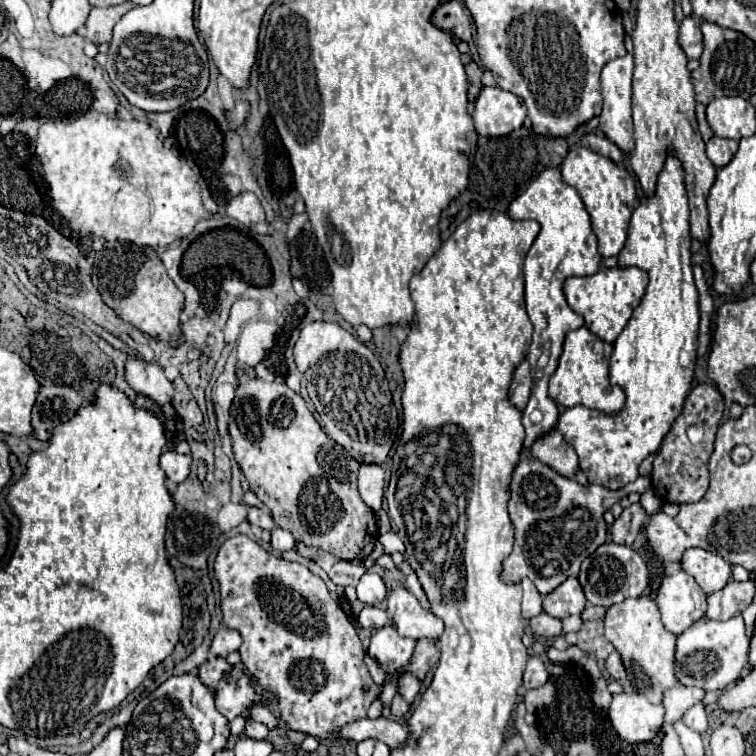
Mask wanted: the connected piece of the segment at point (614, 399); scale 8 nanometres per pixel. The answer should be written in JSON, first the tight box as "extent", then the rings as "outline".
{"extent":[549,327,625,415],"outline":[[[587,327],[575,329],[567,333],[563,355],[559,359],[557,371],[549,379],[549,397],[555,399],[561,407],[575,407],[583,405],[589,409],[603,411],[607,415],[613,415],[621,411],[625,405],[625,395],[619,387],[609,387],[609,359],[613,353],[613,345],[605,343],[597,335],[593,335]]]}

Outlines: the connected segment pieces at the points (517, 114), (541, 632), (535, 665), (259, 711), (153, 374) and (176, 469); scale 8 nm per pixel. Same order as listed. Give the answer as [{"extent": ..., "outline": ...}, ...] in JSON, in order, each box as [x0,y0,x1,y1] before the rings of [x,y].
[{"extent":[473,87,527,137],"outline":[[[483,87],[473,111],[473,123],[479,135],[501,137],[521,127],[527,117],[527,107],[521,97],[501,89]]]},{"extent":[529,613,561,639],"outline":[[[541,613],[533,619],[529,619],[529,627],[537,637],[547,637],[549,639],[549,637],[561,635],[561,621],[547,615],[547,613]]]},{"extent":[523,655,549,689],"outline":[[[537,655],[529,657],[525,673],[523,673],[523,685],[527,689],[535,689],[535,687],[545,685],[547,681],[549,681],[549,673],[547,673],[545,663],[541,661],[541,657],[537,657]]]},{"extent":[251,705,279,729],"outline":[[[261,705],[261,707],[253,707],[251,717],[257,719],[259,723],[267,725],[269,729],[277,729],[277,727],[279,727],[279,717],[277,717],[275,711],[271,709],[271,705],[265,705],[265,707],[263,707],[263,705]]]},{"extent":[125,359,175,407],"outline":[[[129,359],[125,365],[125,377],[135,393],[141,393],[141,395],[153,399],[161,407],[171,403],[175,387],[165,377],[165,373],[159,365],[147,363],[147,361],[143,363],[139,359]]]},{"extent":[159,451,191,483],"outline":[[[165,451],[159,459],[159,465],[171,483],[183,483],[189,477],[191,455],[179,455],[175,451]]]}]

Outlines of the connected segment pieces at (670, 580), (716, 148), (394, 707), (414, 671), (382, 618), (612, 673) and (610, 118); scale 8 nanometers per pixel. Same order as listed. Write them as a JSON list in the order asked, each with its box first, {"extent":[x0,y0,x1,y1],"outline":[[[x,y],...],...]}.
[{"extent":[657,569,707,635],"outline":[[[679,569],[677,573],[663,577],[661,587],[657,589],[657,607],[665,629],[673,635],[681,635],[705,615],[707,595],[691,575]]]},{"extent":[707,135,737,167],"outline":[[[713,135],[707,141],[707,157],[713,161],[715,167],[725,167],[725,163],[729,163],[729,159],[733,159],[735,153],[737,153],[735,139],[723,139]]]},{"extent":[391,695,409,719],"outline":[[[395,695],[393,703],[391,703],[391,715],[393,715],[395,719],[403,719],[403,717],[407,715],[407,711],[409,711],[409,705],[403,701],[401,695]]]},{"extent":[401,639,439,681],"outline":[[[419,639],[417,645],[415,645],[415,651],[413,651],[413,657],[411,657],[409,665],[403,667],[401,673],[411,673],[419,681],[423,681],[437,661],[439,661],[439,649],[437,649],[437,645],[433,641]]]},{"extent":[357,605,387,629],"outline":[[[365,605],[357,617],[359,625],[365,629],[381,629],[383,625],[387,625],[387,611],[381,607],[369,607]]]},{"extent":[603,651,625,681],"outline":[[[613,651],[613,653],[607,657],[603,669],[605,669],[605,673],[609,673],[609,677],[613,677],[613,679],[617,679],[617,681],[625,681],[625,667],[623,667],[621,657],[617,655],[617,651]]]},{"extent":[599,53,635,153],"outline":[[[627,53],[625,57],[609,61],[601,71],[601,89],[603,89],[603,111],[599,115],[599,129],[605,133],[609,141],[613,141],[623,153],[631,153],[635,147],[633,141],[632,119],[632,77],[633,55]]]}]

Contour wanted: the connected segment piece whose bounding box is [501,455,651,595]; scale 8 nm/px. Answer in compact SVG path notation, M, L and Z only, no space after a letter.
M521 457L511 483L509 483L509 517L511 523L515 527L515 547L513 553L503 561L503 571L501 571L501 579L505 583L519 583L523 577L529 577L533 581L533 585L537 587L537 591L541 595L551 593L553 589L557 589L565 579L569 577L577 577L579 565L583 563L583 559L587 559L601 543L607 541L607 523L603 519L603 513L611 509L613 503L621 501L623 495L627 493L643 493L651 487L651 479L647 476L639 476L634 482L629 483L623 489L609 491L603 489L601 485L579 485L575 479L563 477L559 473L555 473L551 467L547 467L545 463L537 461L535 457Z

